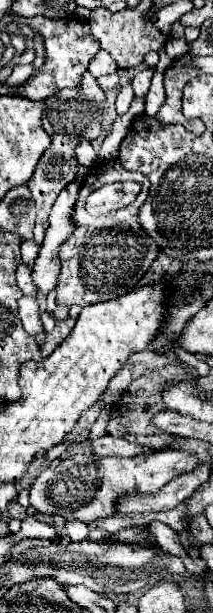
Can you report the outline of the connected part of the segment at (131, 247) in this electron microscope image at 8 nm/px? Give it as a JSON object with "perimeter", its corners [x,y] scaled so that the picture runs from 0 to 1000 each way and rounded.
{"perimeter":[[[596,279],[596,289],[643,289],[643,299],[671,305],[643,328],[624,334],[559,341],[549,347],[512,347],[502,354],[418,354],[390,347],[390,325],[362,331],[343,347],[352,354],[352,377],[343,383],[286,400],[286,445],[268,462],[268,494],[277,498],[418,498],[540,488],[549,481],[587,481],[615,475],[653,455],[690,445],[709,429],[737,423],[746,403],[737,396],[671,377],[643,357],[653,338],[681,331],[700,315],[700,292],[662,282]]]}

